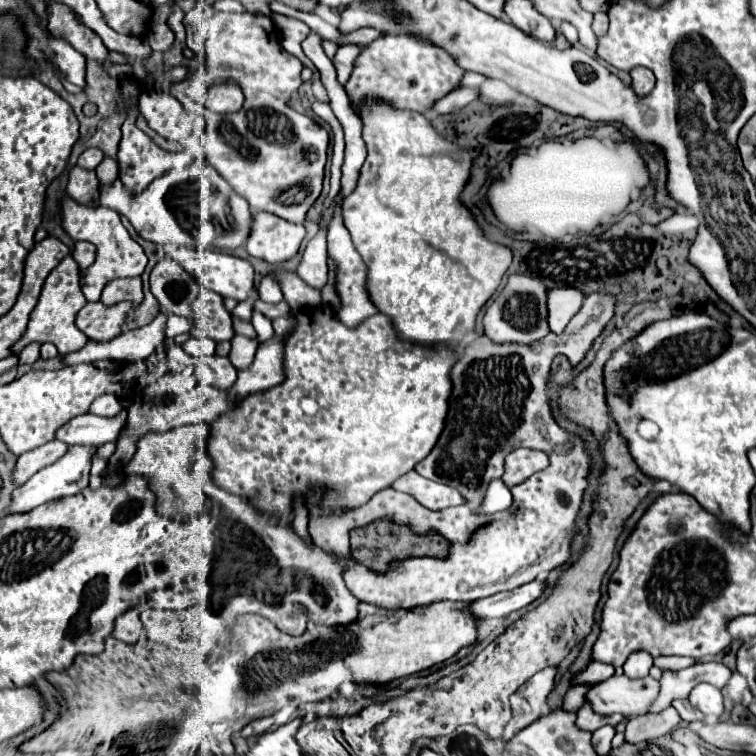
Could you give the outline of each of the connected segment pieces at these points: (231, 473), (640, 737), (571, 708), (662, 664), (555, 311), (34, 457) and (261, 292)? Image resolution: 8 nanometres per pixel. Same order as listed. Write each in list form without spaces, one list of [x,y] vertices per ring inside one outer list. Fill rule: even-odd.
[[[330,308],[298,312],[298,330],[288,334],[284,344],[286,380],[262,394],[246,396],[236,410],[212,424],[208,454],[214,460],[214,482],[230,494],[244,496],[260,512],[276,514],[292,524],[290,498],[292,494],[304,496],[308,486],[326,486],[328,502],[348,510],[362,506],[368,496],[392,486],[390,482],[424,460],[444,430],[452,394],[450,370],[458,360],[458,350],[404,342],[398,338],[392,320],[388,328],[388,320],[386,314],[376,314],[358,328],[346,328]],[[304,398],[314,398],[318,404],[314,414],[302,410],[300,400]]]
[[[668,708],[660,714],[636,716],[632,722],[626,724],[626,740],[628,740],[628,744],[638,744],[644,740],[660,738],[660,736],[668,734],[678,722],[680,722],[680,716],[674,708]]]
[[[572,686],[566,696],[564,696],[564,704],[562,710],[566,712],[578,712],[580,706],[584,704],[584,694],[590,690],[590,686]]]
[[[660,656],[654,658],[654,666],[658,666],[660,670],[682,670],[692,666],[696,660],[692,658],[680,658],[680,656]]]
[[[572,286],[554,288],[548,292],[548,322],[550,331],[560,334],[568,320],[582,308],[586,294],[582,290],[576,290]]]
[[[52,440],[28,454],[22,454],[18,460],[16,460],[16,466],[14,466],[14,486],[22,486],[28,478],[32,478],[38,470],[54,464],[58,458],[62,458],[66,454],[68,446],[60,440]]]
[[[264,276],[262,282],[260,282],[260,286],[258,286],[258,298],[260,298],[260,300],[266,300],[266,302],[272,302],[272,304],[280,302],[280,300],[282,300],[280,284],[278,284],[274,278]]]

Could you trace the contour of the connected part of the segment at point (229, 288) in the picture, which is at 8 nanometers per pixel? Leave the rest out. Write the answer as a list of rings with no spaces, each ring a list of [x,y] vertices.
[[[168,246],[166,248],[168,256],[174,258],[190,276],[196,278],[196,282],[206,288],[212,290],[224,298],[236,298],[236,300],[246,300],[248,292],[254,286],[254,268],[248,260],[230,256],[230,254],[222,254],[222,252],[200,252],[196,248],[174,248]]]

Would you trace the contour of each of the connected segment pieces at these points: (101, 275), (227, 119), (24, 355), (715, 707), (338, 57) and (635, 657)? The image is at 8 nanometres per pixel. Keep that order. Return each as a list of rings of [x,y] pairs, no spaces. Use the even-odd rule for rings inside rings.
[[[66,196],[61,202],[63,202],[62,224],[64,224],[64,230],[70,234],[70,238],[76,242],[88,240],[98,248],[96,262],[81,272],[80,286],[82,286],[82,292],[88,302],[100,300],[104,286],[116,278],[142,276],[148,258],[146,258],[144,250],[130,238],[130,234],[122,226],[118,212],[104,208],[104,206],[98,206],[98,208],[80,206],[69,196]],[[98,270],[102,270],[102,272],[98,272]]]
[[[216,12],[210,18],[206,54],[208,54],[206,72],[210,70],[212,80],[236,82],[244,94],[244,106],[236,114],[216,114],[216,112],[210,112],[206,106],[200,114],[206,120],[206,154],[212,156],[212,166],[242,198],[248,200],[252,210],[270,212],[292,224],[302,224],[306,218],[306,212],[322,192],[326,148],[328,148],[328,132],[320,124],[316,124],[312,118],[302,116],[286,106],[288,96],[298,92],[302,84],[302,78],[300,78],[302,62],[292,54],[286,56],[288,52],[282,48],[280,34],[270,16],[250,14],[250,12],[244,12],[244,14]],[[282,116],[286,116],[292,130],[292,138],[284,140],[284,144],[282,144]]]
[[[38,342],[28,344],[28,346],[18,354],[18,358],[20,358],[20,364],[34,364],[34,362],[40,358],[40,344],[38,344]]]
[[[698,684],[690,694],[690,704],[712,718],[720,718],[724,712],[722,692],[710,684]]]
[[[347,44],[339,46],[333,59],[333,64],[337,72],[337,80],[344,87],[351,76],[354,62],[361,52],[361,47],[357,44]]]
[[[640,650],[636,654],[630,654],[628,662],[622,668],[624,668],[624,674],[630,678],[646,678],[648,670],[652,668],[652,656],[644,654],[644,650]]]

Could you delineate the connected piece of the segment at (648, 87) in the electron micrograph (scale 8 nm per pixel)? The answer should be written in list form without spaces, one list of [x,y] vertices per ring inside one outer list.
[[[634,68],[630,70],[630,76],[632,76],[632,88],[638,96],[648,96],[656,84],[654,80],[654,74],[652,70],[648,68]]]

